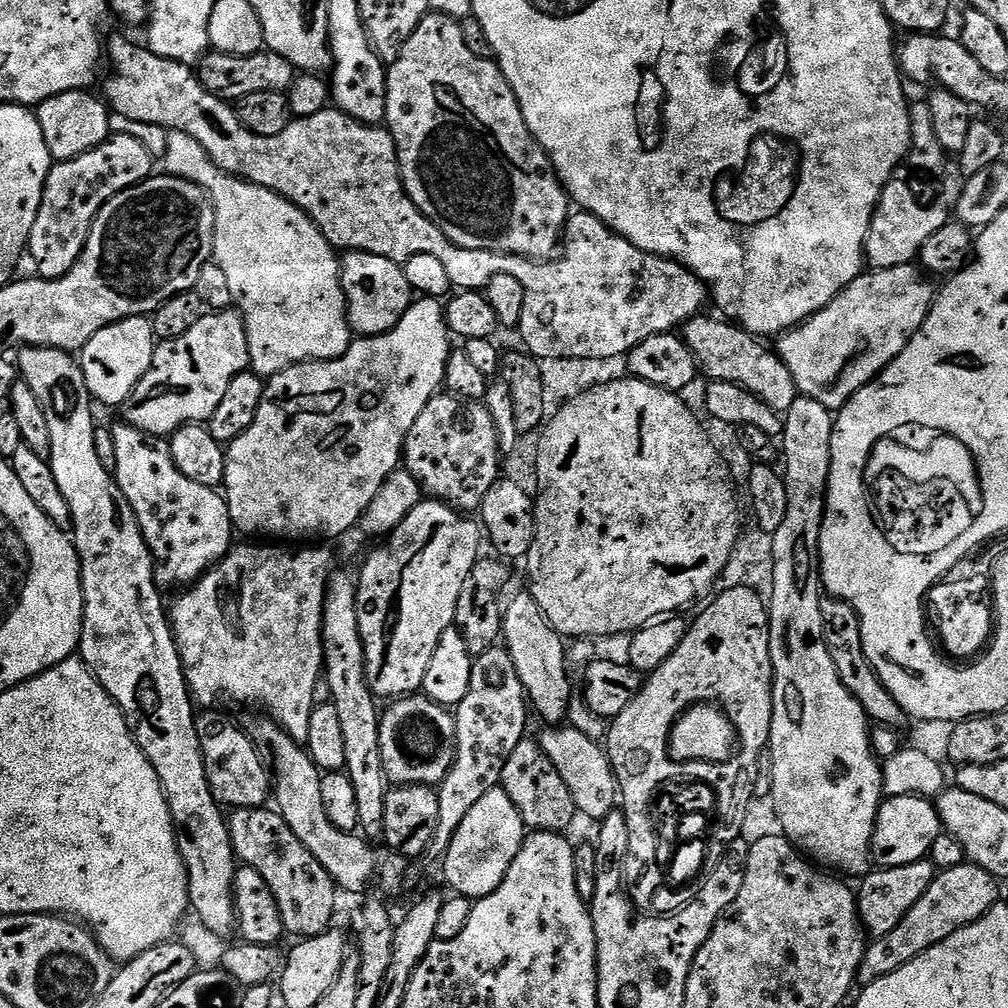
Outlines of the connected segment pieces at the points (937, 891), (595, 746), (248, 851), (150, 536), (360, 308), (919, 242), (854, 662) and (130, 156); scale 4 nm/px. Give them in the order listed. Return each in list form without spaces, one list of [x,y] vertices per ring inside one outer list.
[[[971,862],[940,872],[906,918],[902,918],[902,922],[898,922],[890,934],[873,939],[865,949],[859,983],[873,984],[886,974],[894,974],[894,970],[906,966],[906,962],[914,962],[914,958],[930,950],[930,946],[938,946],[938,942],[950,938],[950,934],[978,922],[1001,899],[999,886],[997,877]]]
[[[548,726],[538,736],[538,743],[546,758],[554,762],[554,770],[562,774],[570,798],[574,798],[577,813],[581,817],[589,816],[593,822],[605,820],[618,808],[618,785],[616,775],[608,761],[608,753],[597,741],[586,738],[577,728],[571,726]]]
[[[271,807],[238,808],[227,817],[232,848],[241,865],[252,868],[270,886],[284,923],[284,931],[292,938],[307,938],[329,931],[336,912],[336,884],[322,870],[322,862],[294,838],[294,830],[286,826],[280,813]]]
[[[123,422],[111,425],[110,431],[114,438],[116,455],[114,479],[124,495],[124,500],[131,506],[132,515],[136,517],[136,525],[144,535],[144,545],[147,546],[148,553],[155,561],[154,579],[157,585],[191,586],[195,584],[213,564],[217,564],[223,556],[228,555],[234,544],[232,520],[228,517],[223,495],[217,489],[198,486],[198,482],[190,482],[190,478],[186,478],[186,474],[182,474],[172,460],[172,449],[167,439],[149,436],[147,432],[131,428]]]
[[[344,252],[340,261],[340,285],[348,307],[348,325],[357,337],[380,336],[400,321],[412,305],[414,293],[403,267],[390,258],[369,252]]]
[[[901,166],[893,172],[892,179],[882,190],[864,243],[864,255],[873,269],[913,263],[919,257],[926,238],[930,238],[930,234],[938,234],[938,230],[949,223],[949,205],[947,208],[942,201],[931,200],[927,186],[920,179],[922,176],[919,171]]]
[[[835,598],[821,599],[820,609],[826,650],[830,650],[830,659],[834,662],[834,670],[838,670],[838,678],[842,678],[842,686],[846,686],[846,690],[850,690],[850,694],[858,698],[873,725],[895,730],[902,730],[904,727],[907,729],[910,718],[902,710],[902,706],[894,702],[894,694],[890,694],[890,690],[882,686],[874,666],[870,666],[870,658],[866,658],[866,650],[862,646],[862,622],[856,611]]]
[[[109,135],[106,142],[102,142],[94,150],[82,154],[73,160],[62,160],[53,163],[48,171],[48,177],[42,190],[42,202],[38,206],[38,218],[34,218],[34,230],[30,230],[30,238],[26,249],[27,255],[32,255],[36,263],[35,275],[41,280],[56,280],[64,276],[76,265],[76,260],[82,254],[82,250],[88,241],[88,235],[96,216],[118,194],[122,194],[135,184],[141,184],[149,176],[153,175],[152,152],[136,136]]]

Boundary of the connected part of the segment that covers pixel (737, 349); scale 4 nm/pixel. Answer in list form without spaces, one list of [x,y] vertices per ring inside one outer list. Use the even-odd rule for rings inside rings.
[[[701,314],[682,325],[684,345],[694,354],[699,371],[709,381],[734,382],[766,402],[770,410],[786,414],[790,406],[794,406],[798,395],[794,374],[790,374],[786,362],[782,362],[769,345],[767,348],[763,339],[727,319],[719,319]]]

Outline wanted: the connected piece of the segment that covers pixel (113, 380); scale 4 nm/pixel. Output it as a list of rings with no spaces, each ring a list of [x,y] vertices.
[[[131,316],[98,330],[98,334],[94,334],[94,338],[90,338],[90,342],[86,342],[86,346],[78,353],[82,378],[86,378],[86,390],[93,401],[97,405],[105,404],[108,408],[119,409],[124,405],[134,386],[138,386],[138,382],[142,382],[142,378],[150,370],[157,343],[156,335],[152,332],[152,321],[148,316]]]

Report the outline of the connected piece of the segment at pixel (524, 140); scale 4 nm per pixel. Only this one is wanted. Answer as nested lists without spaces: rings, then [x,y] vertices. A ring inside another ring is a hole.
[[[429,14],[424,17],[424,21],[410,34],[410,42],[402,46],[402,54],[398,54],[398,62],[387,65],[388,85],[386,86],[386,127],[388,133],[394,138],[396,143],[396,153],[400,163],[400,177],[404,180],[404,190],[418,206],[418,210],[430,222],[434,222],[450,238],[452,243],[460,248],[470,250],[490,250],[498,254],[507,256],[526,256],[529,260],[537,262],[547,261],[557,255],[556,247],[561,247],[562,237],[566,232],[566,225],[570,217],[570,197],[564,191],[564,185],[560,182],[560,177],[556,175],[548,155],[544,152],[544,147],[530,134],[526,126],[526,118],[522,118],[522,110],[510,82],[504,77],[495,59],[487,60],[478,58],[478,54],[472,53],[470,46],[466,46],[466,38],[462,38],[462,30],[459,23],[451,16],[439,14]]]

